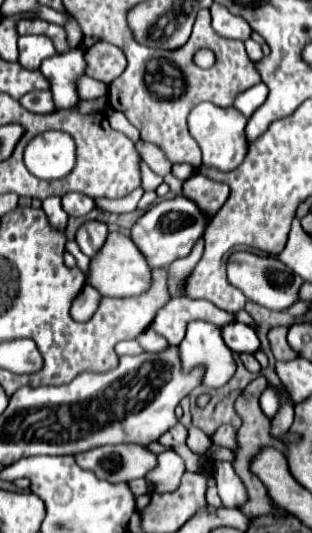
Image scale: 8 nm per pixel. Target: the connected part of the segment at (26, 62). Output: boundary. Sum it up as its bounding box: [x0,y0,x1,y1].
[17,35,55,69]

